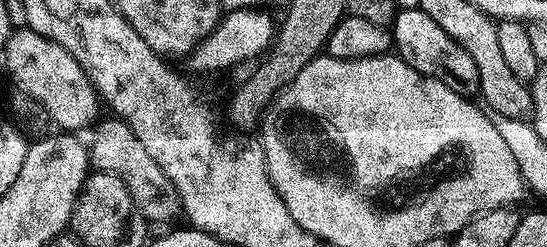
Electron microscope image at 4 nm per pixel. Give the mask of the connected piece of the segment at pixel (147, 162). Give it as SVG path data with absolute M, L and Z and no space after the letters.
M110 116L108 120L97 121L92 130L95 132L92 144L90 140L88 148L89 163L97 171L112 173L122 180L134 200L135 208L143 214L145 221L153 225L164 224L167 220L174 219L176 215L178 217L181 215L180 196L176 192L176 187L170 178L166 178L162 166L158 166L158 162L150 158L146 146L143 146L127 123Z

